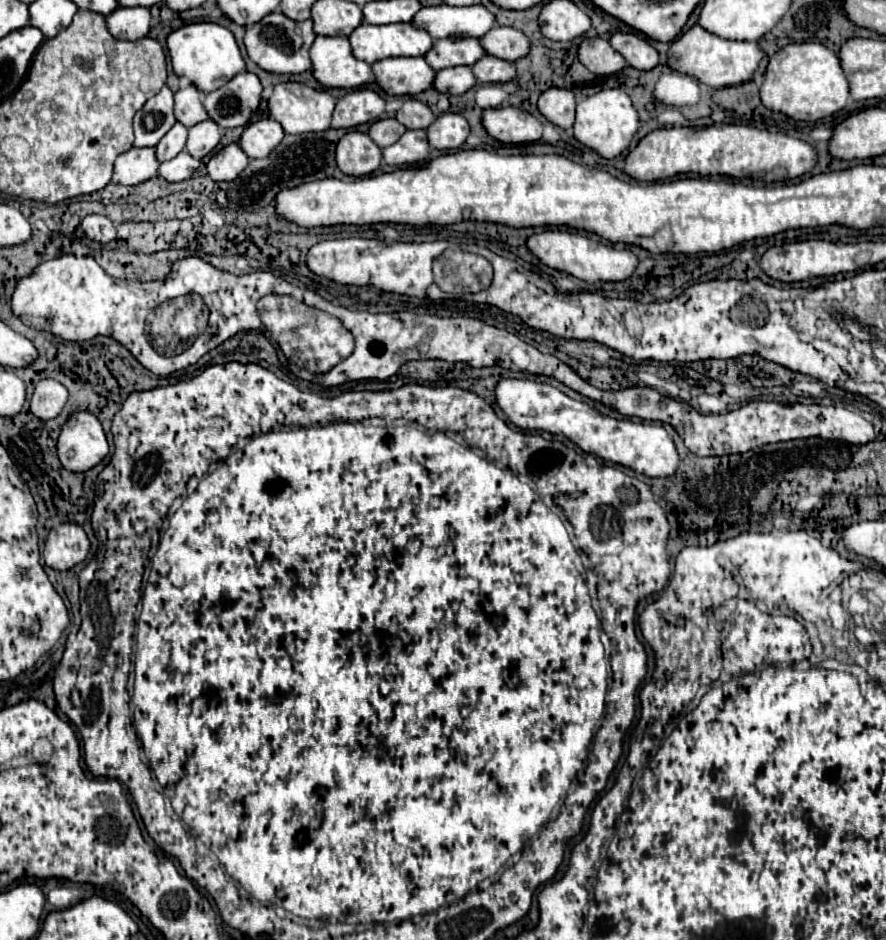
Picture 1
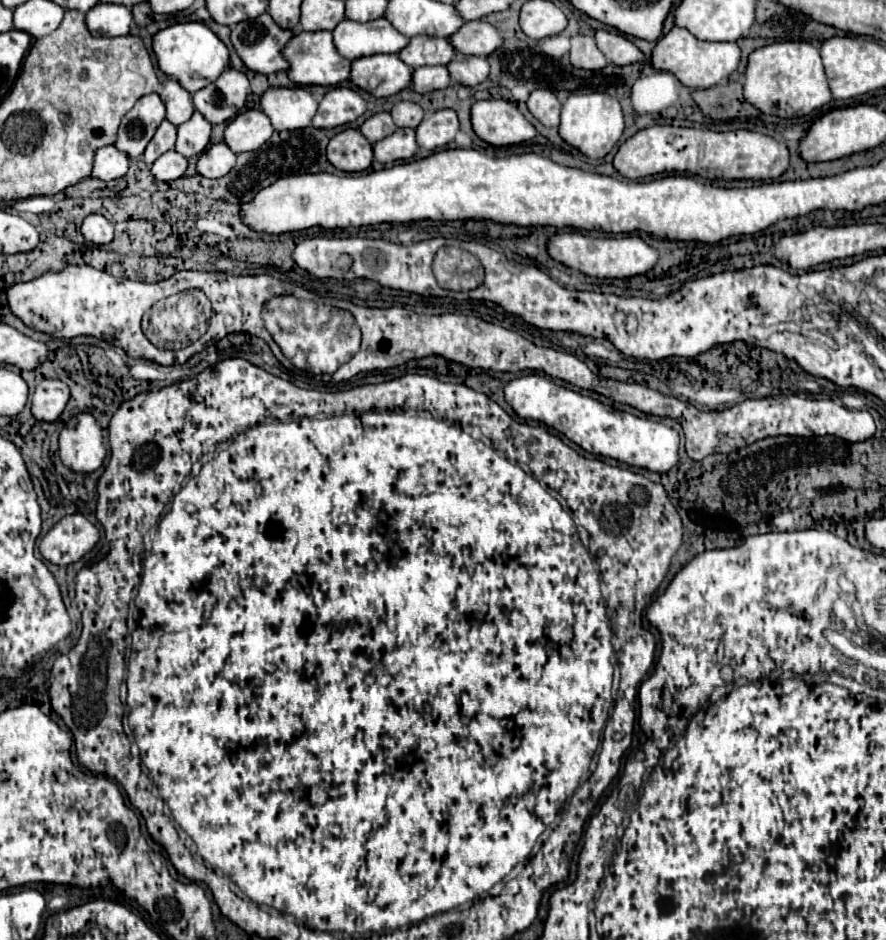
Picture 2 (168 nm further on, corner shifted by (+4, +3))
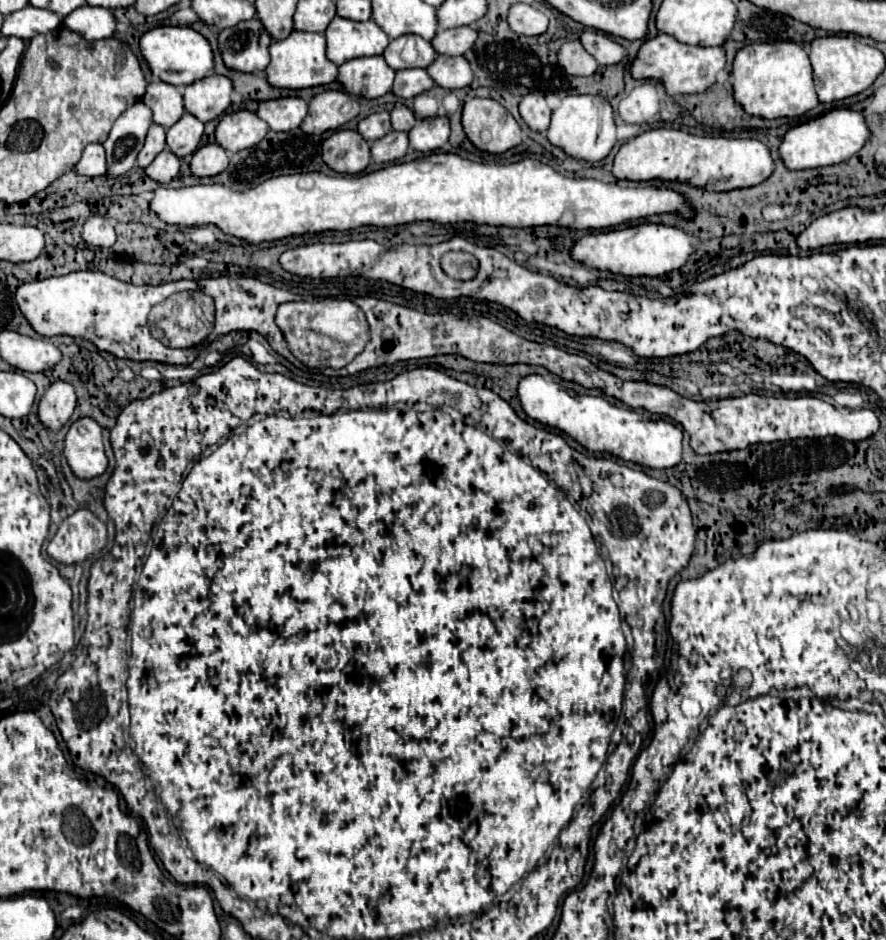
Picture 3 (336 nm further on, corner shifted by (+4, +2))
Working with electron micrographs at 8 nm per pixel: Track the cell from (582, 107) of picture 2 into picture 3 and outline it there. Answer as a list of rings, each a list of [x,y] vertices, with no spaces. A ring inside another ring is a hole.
[[[568,94],[552,112],[552,122],[546,132],[550,144],[562,148],[568,156],[598,162],[604,160],[616,144],[616,126],[612,106],[602,96]]]

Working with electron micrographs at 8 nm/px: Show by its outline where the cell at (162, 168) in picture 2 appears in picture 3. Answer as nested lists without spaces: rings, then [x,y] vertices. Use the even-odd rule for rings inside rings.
[[[166,148],[166,150],[162,150],[162,152],[154,158],[154,162],[152,162],[144,172],[146,172],[146,176],[150,176],[152,180],[156,180],[156,182],[160,182],[160,184],[168,184],[170,180],[176,178],[178,170],[180,170],[178,156],[174,156],[174,154]]]

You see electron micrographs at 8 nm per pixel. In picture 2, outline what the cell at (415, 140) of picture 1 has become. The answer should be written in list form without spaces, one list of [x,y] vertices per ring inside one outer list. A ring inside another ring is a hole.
[[[396,129],[394,135],[374,143],[374,157],[380,163],[392,163],[400,159],[410,159],[416,155],[416,131],[414,129]]]

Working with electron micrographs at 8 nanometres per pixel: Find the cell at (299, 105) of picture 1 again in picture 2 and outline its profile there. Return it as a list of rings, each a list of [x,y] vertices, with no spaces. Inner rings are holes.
[[[270,87],[260,99],[260,107],[276,131],[292,131],[312,125],[318,101],[304,87]]]

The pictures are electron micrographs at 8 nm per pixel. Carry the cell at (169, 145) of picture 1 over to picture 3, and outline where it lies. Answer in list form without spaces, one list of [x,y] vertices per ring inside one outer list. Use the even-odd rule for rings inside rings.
[[[152,124],[150,132],[146,136],[144,148],[138,154],[138,162],[136,164],[140,168],[146,168],[164,148],[166,148],[166,130],[162,126],[158,126],[158,124]]]

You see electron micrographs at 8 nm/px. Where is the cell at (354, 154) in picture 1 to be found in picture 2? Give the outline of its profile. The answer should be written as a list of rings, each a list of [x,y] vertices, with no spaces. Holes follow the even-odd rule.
[[[344,129],[334,135],[326,149],[328,161],[340,171],[364,171],[370,167],[374,155],[370,141],[358,129]]]

